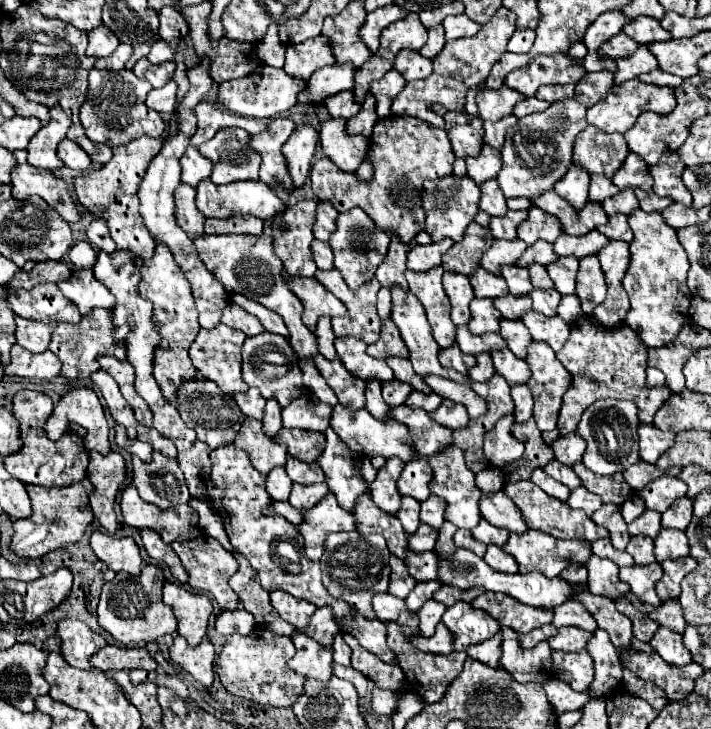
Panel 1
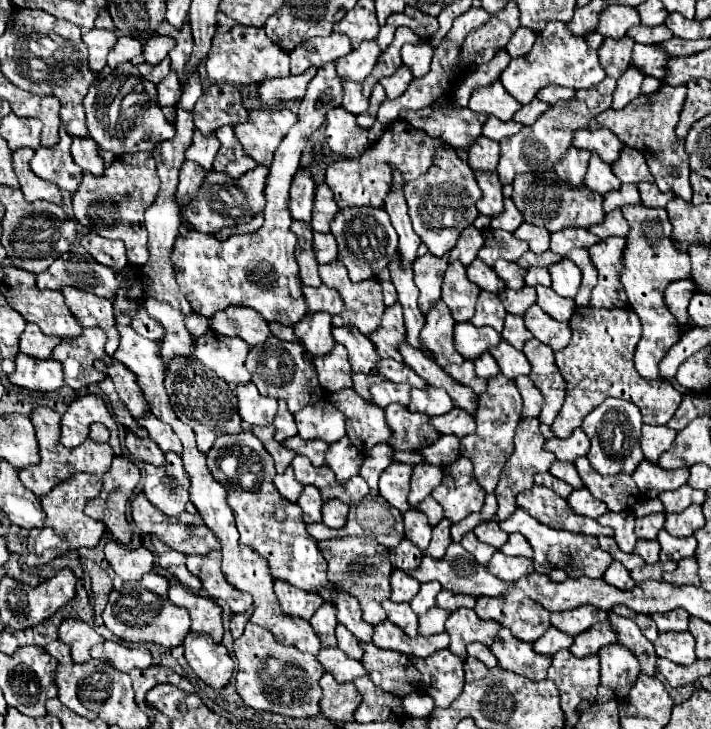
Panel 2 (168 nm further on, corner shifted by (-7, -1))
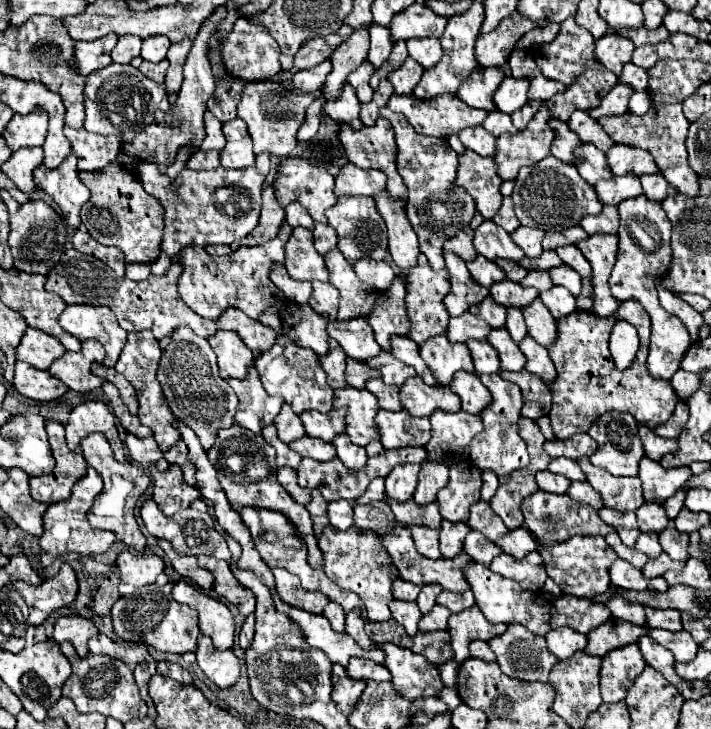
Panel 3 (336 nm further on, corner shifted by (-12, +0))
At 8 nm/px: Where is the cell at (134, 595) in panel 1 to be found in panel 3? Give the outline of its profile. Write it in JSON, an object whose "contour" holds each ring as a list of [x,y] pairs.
{"contour":[[[172,582],[164,586],[150,584],[140,588],[136,594],[120,596],[112,606],[112,626],[118,638],[136,644],[150,644],[162,652],[174,652],[174,654],[194,652],[196,642],[200,638],[196,610],[178,604],[172,598],[170,590],[172,590]]]}

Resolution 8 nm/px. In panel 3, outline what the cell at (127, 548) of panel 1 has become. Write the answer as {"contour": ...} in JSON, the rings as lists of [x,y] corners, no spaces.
{"contour":[[[122,550],[118,554],[116,564],[120,568],[122,582],[132,584],[136,588],[146,586],[146,584],[154,584],[156,576],[164,570],[164,562],[160,556],[136,554],[136,552],[128,552],[128,550]]]}

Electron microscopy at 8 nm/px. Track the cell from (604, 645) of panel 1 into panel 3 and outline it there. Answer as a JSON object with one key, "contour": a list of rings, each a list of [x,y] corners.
{"contour":[[[636,644],[622,646],[620,650],[612,650],[604,654],[600,668],[600,690],[604,702],[620,702],[626,698],[632,682],[646,668],[646,660],[642,658]]]}

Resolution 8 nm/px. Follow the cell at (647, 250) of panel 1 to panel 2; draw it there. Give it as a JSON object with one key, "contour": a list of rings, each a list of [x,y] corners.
{"contour":[[[639,203],[635,207],[623,207],[621,211],[629,223],[629,233],[625,237],[627,243],[621,259],[623,271],[619,279],[627,293],[631,309],[639,315],[643,325],[643,337],[635,351],[635,369],[645,379],[659,379],[659,359],[663,359],[663,355],[679,341],[681,335],[681,327],[663,301],[663,293],[671,281],[691,277],[691,261],[687,253],[681,253],[673,247],[671,223],[663,207],[651,209]]]}

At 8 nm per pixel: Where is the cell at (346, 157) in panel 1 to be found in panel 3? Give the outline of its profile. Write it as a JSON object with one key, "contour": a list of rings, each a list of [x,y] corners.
{"contour":[[[344,84],[344,94],[342,98],[338,98],[336,102],[332,102],[332,106],[324,106],[324,112],[340,126],[350,126],[354,130],[362,130],[364,124],[360,122],[360,102],[356,98],[356,92],[352,90],[352,86]]]}

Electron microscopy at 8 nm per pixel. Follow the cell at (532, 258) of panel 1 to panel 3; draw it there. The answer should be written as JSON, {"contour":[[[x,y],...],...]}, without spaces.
{"contour":[[[544,250],[538,258],[526,258],[526,268],[528,270],[550,270],[554,266],[560,266],[562,260],[554,250]]]}

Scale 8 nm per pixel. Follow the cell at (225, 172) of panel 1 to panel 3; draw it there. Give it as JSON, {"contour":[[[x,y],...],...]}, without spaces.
{"contour":[[[240,118],[226,122],[222,126],[226,136],[226,146],[220,152],[220,164],[224,168],[248,168],[254,164],[254,152],[252,152],[252,138]]]}

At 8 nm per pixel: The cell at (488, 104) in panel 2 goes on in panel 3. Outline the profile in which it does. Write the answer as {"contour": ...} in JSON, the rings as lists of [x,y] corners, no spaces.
{"contour":[[[478,68],[468,76],[468,82],[460,86],[456,96],[464,100],[472,108],[482,108],[482,110],[496,110],[494,104],[494,92],[500,86],[504,74],[500,68]]]}

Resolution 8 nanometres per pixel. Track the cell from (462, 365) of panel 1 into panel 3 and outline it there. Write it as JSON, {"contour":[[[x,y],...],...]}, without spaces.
{"contour":[[[466,370],[456,372],[450,388],[460,396],[462,410],[468,414],[480,414],[480,410],[484,410],[484,406],[492,402],[492,394],[482,384],[480,376],[474,372],[466,372]]]}

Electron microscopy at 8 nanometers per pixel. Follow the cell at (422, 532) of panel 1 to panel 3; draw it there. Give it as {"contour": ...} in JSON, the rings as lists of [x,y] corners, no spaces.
{"contour":[[[442,522],[440,528],[440,552],[444,558],[454,558],[462,550],[462,542],[468,534],[468,526],[464,522]]]}

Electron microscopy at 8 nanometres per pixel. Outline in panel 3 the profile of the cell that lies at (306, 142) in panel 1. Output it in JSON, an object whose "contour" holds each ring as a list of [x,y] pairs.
{"contour":[[[292,202],[286,206],[286,222],[290,222],[292,228],[304,226],[308,230],[314,230],[314,220],[300,202]]]}

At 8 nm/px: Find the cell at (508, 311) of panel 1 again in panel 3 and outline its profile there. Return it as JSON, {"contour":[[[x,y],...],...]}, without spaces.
{"contour":[[[502,280],[490,288],[490,296],[504,306],[526,308],[538,296],[538,290],[536,288],[524,288],[516,282],[510,282],[510,280]]]}

